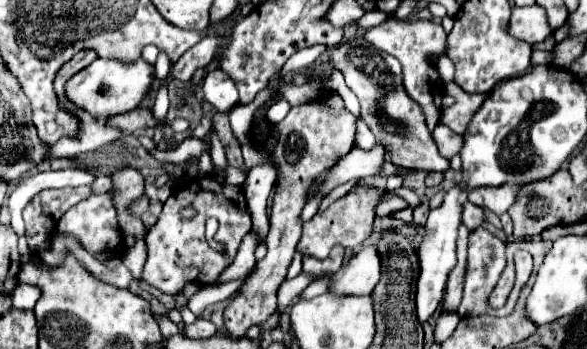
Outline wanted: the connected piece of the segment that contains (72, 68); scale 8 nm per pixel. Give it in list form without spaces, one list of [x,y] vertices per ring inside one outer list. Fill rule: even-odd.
[[[84,49],[84,51],[80,51],[80,53],[76,53],[60,71],[58,71],[58,75],[56,75],[56,81],[54,81],[54,89],[56,89],[56,93],[58,93],[58,99],[60,99],[60,105],[62,103],[68,103],[70,107],[76,107],[72,101],[66,101],[66,93],[64,93],[64,87],[66,87],[66,81],[68,79],[72,79],[78,71],[82,71],[84,67],[88,67],[92,61],[96,59],[96,53],[92,51],[92,49]]]

